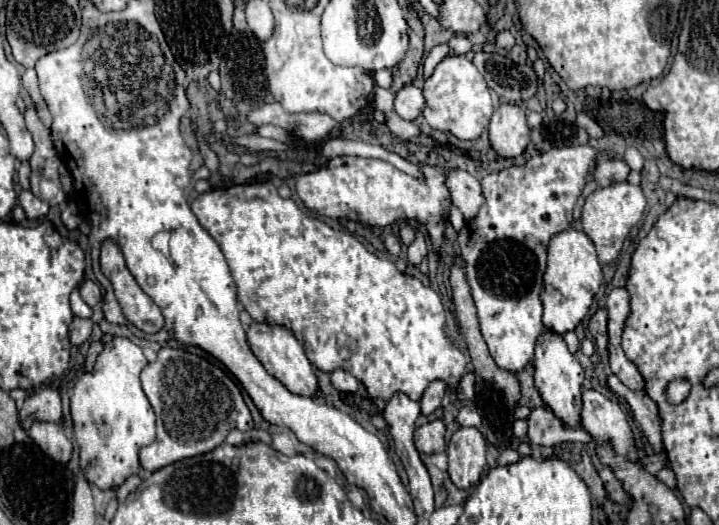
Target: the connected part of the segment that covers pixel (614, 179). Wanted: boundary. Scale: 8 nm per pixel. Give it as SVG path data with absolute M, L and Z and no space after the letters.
M603 158L603 160L599 160L593 176L595 176L595 182L605 188L605 186L611 186L611 184L627 180L629 172L631 172L631 168L627 170L627 164L623 160Z

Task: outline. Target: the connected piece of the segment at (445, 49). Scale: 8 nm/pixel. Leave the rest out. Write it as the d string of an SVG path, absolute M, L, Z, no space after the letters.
M437 44L437 46L429 52L429 56L427 56L425 64L423 64L423 78L429 78L431 72L433 72L433 68L435 68L447 54L449 54L449 46L447 46L447 44Z

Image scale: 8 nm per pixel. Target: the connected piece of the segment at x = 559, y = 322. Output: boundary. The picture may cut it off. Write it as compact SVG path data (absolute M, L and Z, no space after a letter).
M573 228L553 236L547 246L547 252L549 258L543 276L543 292L541 292L543 326L547 332L555 332L563 336L565 332L575 330L577 324L587 316L589 306L601 286L603 274L593 242L583 232L577 232Z

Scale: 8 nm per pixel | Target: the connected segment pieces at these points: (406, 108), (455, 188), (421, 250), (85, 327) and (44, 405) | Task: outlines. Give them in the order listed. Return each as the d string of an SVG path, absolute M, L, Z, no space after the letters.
M413 84L405 86L403 90L399 90L395 94L395 112L403 118L403 120L415 120L425 108L425 98L423 92L419 88L415 88Z
M451 170L447 174L447 186L453 204L463 212L465 220L471 220L471 216L475 216L483 204L481 182L465 170Z
M417 232L417 240L407 248L407 262L413 266L419 266L421 260L427 254L427 246L425 246L425 238L421 232Z
M75 318L71 322L71 344L73 346L83 344L91 336L91 328L93 328L91 320L87 320L87 318Z
M43 388L37 394L25 398L19 410L19 424L29 430L35 420L39 422L59 422L61 418L61 396L53 388Z

